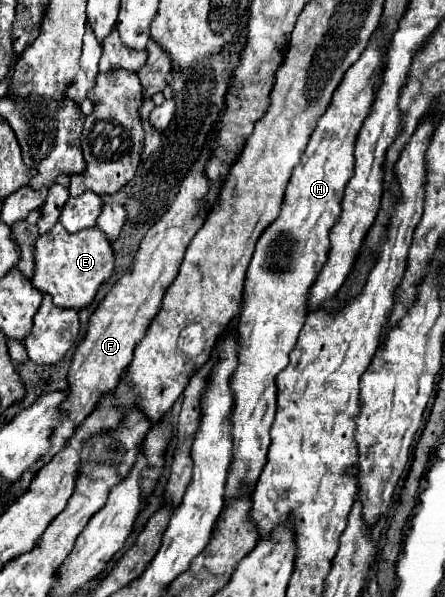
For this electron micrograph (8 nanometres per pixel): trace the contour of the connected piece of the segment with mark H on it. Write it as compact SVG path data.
M376 30L376 34L372 36L372 40L370 40L368 48L364 50L362 58L360 58L356 64L352 64L352 66L348 68L348 72L344 74L342 84L340 84L338 90L334 92L332 104L328 106L326 114L318 120L318 126L316 126L314 134L310 136L308 148L306 148L306 152L302 154L300 164L298 164L298 166L294 168L294 172L292 172L292 178L290 178L290 184L288 184L288 188L286 188L286 196L284 196L284 204L282 204L280 216L264 230L264 234L260 236L260 240L258 240L258 244L256 244L256 252L254 252L254 256L252 256L252 262L250 262L250 268L248 268L248 274L246 274L248 284L244 284L244 300L242 300L242 312L240 312L240 324L238 324L238 342L240 342L238 366L236 366L236 370L234 370L232 376L230 376L230 392L232 392L232 396L234 396L234 410L232 410L232 418L230 418L230 422L232 422L232 430L230 430L230 436L232 436L232 464L230 464L230 472L228 472L228 480L226 480L226 492L224 492L226 504L228 504L232 498L238 498L238 494L242 494L242 492L246 494L246 490L252 492L254 486L256 486L256 482L258 482L258 476L260 476L260 472L262 472L262 468L264 468L264 464L266 464L266 454L268 454L268 446L270 446L270 426L272 426L274 414L276 414L276 376L288 366L288 354L294 350L296 340L298 340L298 332L302 330L304 320L306 320L306 314L308 314L310 288L312 288L312 284L316 282L316 278L318 278L318 274L320 274L320 270L322 270L322 266L326 264L326 258L328 258L328 250L330 250L330 238L328 238L328 234L330 234L332 226L336 224L336 220L338 220L338 216L340 216L340 202L342 202L342 196L344 196L344 188L346 188L346 184L348 184L348 180L352 178L352 172L354 172L354 142L356 142L356 136L358 136L358 132L360 132L360 128L362 128L362 122L364 122L366 116L370 114L370 108L372 108L372 102L374 102L374 88L376 88L376 84L380 82L380 70L382 70L382 62L384 62L384 44L386 44L386 40L384 40L382 30Z

